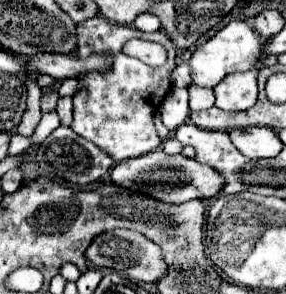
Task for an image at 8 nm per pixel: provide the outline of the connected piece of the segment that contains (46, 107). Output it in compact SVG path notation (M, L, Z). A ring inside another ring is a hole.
M48 90L48 92L44 92L44 94L42 94L42 98L40 98L42 114L46 114L46 112L52 112L52 110L54 110L56 98L58 98L58 92L56 92L56 90Z

